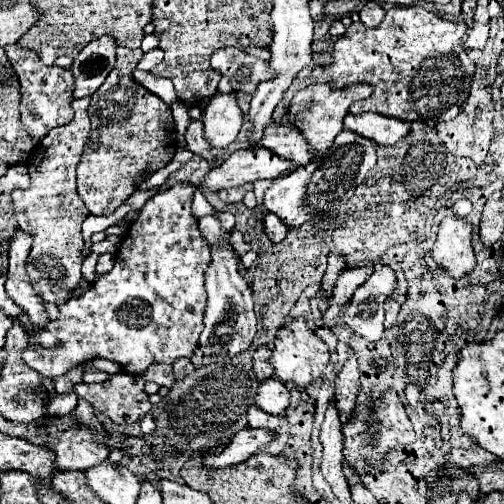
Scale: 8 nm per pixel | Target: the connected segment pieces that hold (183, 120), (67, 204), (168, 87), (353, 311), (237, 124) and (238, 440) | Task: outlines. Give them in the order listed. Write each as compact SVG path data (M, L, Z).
M175 101L173 105L171 105L171 111L173 111L173 119L175 119L175 129L177 129L177 133L185 133L185 129L187 129L187 125L189 125L189 121L191 121L191 117L189 117L189 113L187 113L187 107L185 107L185 103L181 103L181 101Z
M89 97L73 99L71 107L75 111L75 119L67 125L49 131L49 135L45 135L29 155L27 169L31 175L31 187L15 189L11 193L17 225L33 237L33 247L27 257L27 275L31 279L33 289L41 295L41 299L55 305L69 299L73 289L83 279L81 277L81 263L83 263L81 223L85 221L89 211L75 189L75 171L77 171L77 163L85 139L89 137L91 131L87 105L89 105Z
M139 69L133 71L133 77L137 77L137 83L141 83L141 85L143 85L147 91L151 91L153 95L161 97L167 105L173 103L173 99L177 99L175 89L173 89L173 83L171 83L169 79L165 79L165 77L155 77L155 75L151 75L149 71L139 71Z
M375 265L373 275L359 285L343 313L343 321L367 341L379 341L383 337L385 301L397 291L397 275L389 265Z
M217 93L203 109L203 135L215 149L227 149L243 123L243 113L233 93Z
M243 429L239 431L229 445L225 445L223 451L219 453L205 453L201 457L201 463L205 469L221 469L221 467L231 467L231 465L239 465L243 461L247 461L251 455L257 453L257 449L261 445L265 445L267 441L271 441L273 433L271 431L263 431L263 429Z

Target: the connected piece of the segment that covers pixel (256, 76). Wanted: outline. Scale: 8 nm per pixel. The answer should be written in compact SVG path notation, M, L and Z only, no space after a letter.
M225 47L211 57L211 67L229 79L233 91L253 93L257 83L269 75L269 49L265 47Z

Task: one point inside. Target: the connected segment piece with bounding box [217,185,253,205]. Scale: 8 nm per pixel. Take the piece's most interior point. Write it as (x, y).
(231, 196)

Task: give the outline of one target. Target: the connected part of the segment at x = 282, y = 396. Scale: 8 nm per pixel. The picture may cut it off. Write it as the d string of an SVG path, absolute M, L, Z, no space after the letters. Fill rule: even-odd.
M265 379L257 389L255 405L271 415L281 415L289 407L289 391L279 379Z

